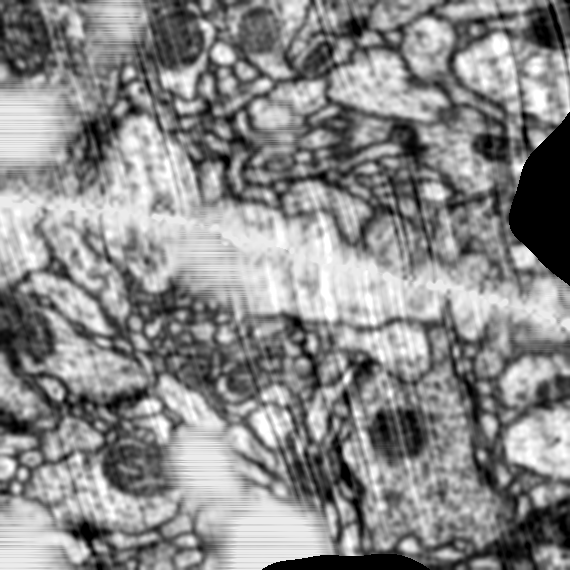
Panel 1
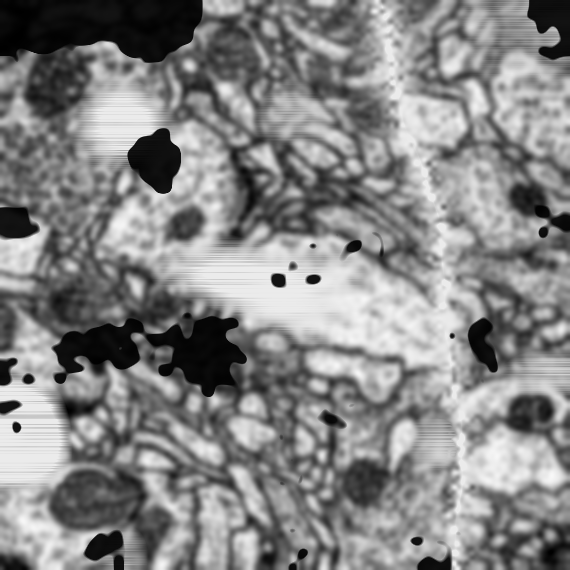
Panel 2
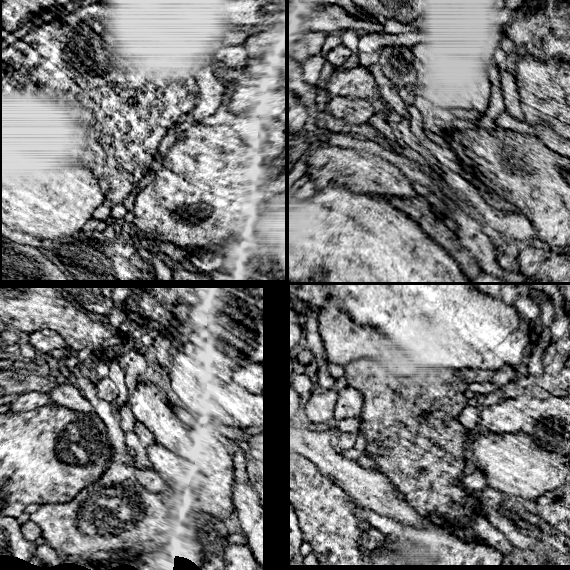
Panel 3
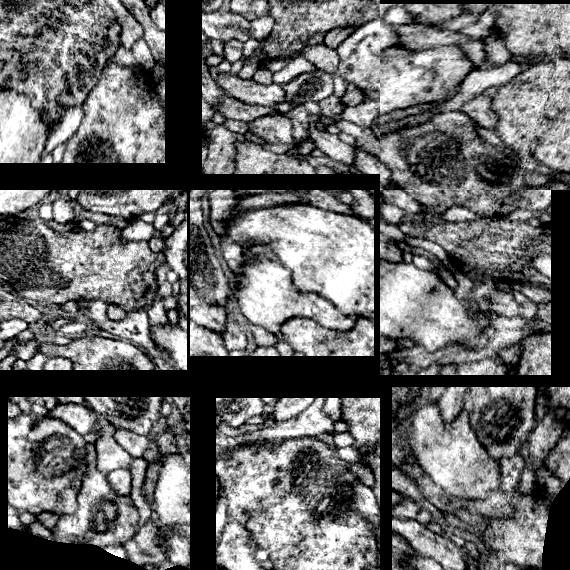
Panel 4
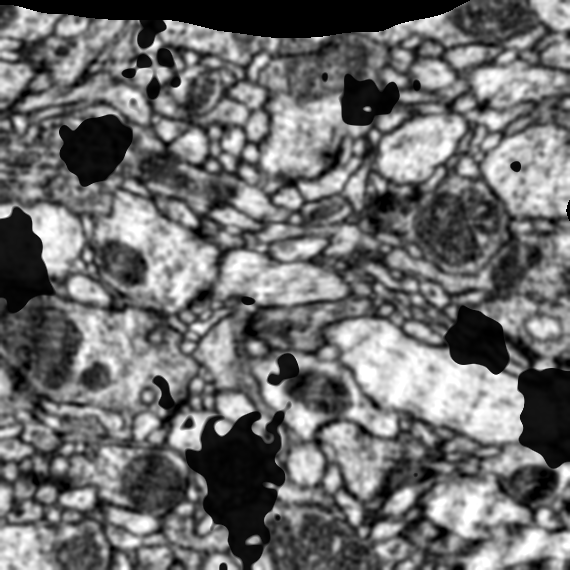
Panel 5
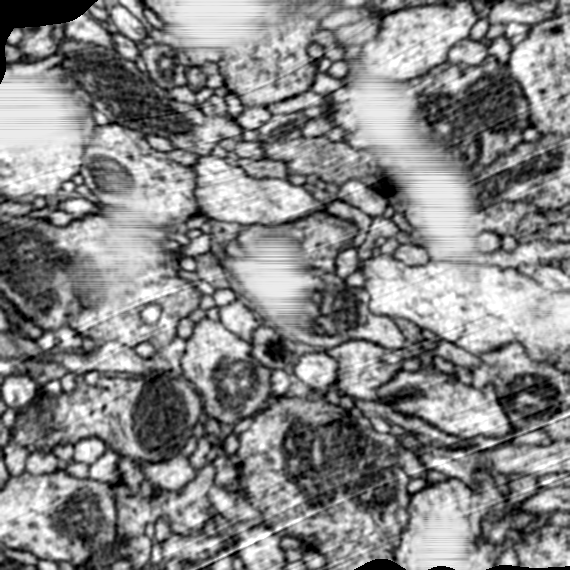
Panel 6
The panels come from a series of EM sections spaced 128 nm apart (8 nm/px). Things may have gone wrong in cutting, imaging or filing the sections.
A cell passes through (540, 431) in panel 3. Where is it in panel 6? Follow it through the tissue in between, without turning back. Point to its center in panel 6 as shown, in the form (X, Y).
(531, 393)

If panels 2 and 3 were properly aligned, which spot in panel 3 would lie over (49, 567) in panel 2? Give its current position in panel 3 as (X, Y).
(30, 492)

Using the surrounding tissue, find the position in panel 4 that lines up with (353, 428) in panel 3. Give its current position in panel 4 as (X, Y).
(329, 426)

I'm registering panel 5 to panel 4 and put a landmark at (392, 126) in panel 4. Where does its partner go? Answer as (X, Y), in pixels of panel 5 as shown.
(422, 205)

